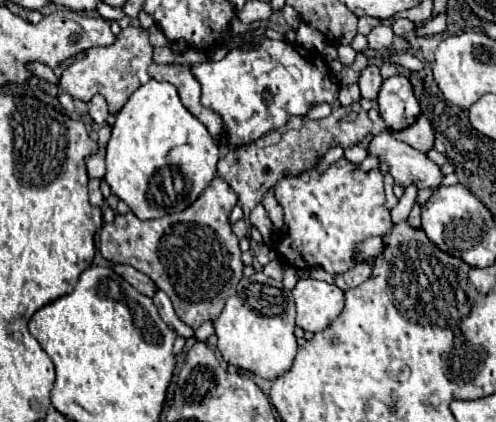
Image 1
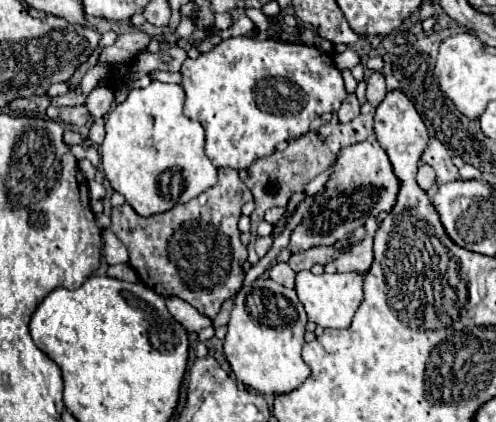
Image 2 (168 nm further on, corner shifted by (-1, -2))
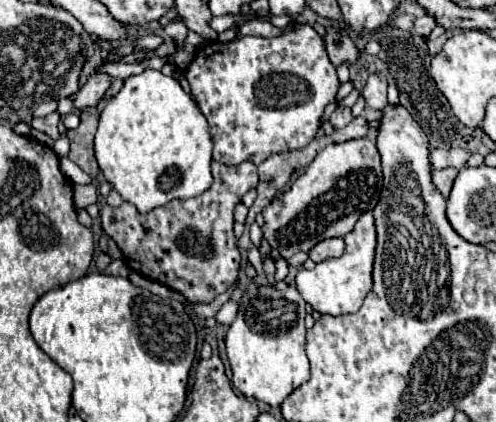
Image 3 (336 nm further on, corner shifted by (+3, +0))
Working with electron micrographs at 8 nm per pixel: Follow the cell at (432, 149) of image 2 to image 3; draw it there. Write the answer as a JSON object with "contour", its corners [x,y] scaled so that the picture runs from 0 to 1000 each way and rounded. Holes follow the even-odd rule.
{"contour":[[[887,400],[883,410],[875,410],[875,415],[871,415],[871,424],[875,424],[879,443],[887,448],[887,457],[891,457],[895,467],[903,467],[903,462],[907,462],[907,448],[911,448],[911,434],[915,434],[919,415],[923,415],[923,405],[919,405],[919,400]]]}

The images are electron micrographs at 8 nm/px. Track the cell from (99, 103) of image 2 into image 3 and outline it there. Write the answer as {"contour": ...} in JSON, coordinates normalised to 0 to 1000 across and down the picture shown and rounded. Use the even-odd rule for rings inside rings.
{"contour":[[[185,173],[177,182],[177,192],[161,206],[161,216],[149,225],[149,249],[153,258],[169,258],[169,254],[185,254],[198,249],[202,235],[210,230],[210,220],[218,216],[226,197],[226,182],[218,173]]]}

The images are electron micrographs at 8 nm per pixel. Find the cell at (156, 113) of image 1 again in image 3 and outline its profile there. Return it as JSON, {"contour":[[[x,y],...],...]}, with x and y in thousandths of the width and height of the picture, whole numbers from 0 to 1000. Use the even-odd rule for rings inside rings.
{"contour":[[[290,164],[286,173],[258,182],[246,211],[214,244],[202,268],[190,363],[214,429],[250,467],[250,476],[274,486],[282,505],[302,505],[347,472],[395,467],[427,438],[427,329],[415,277],[351,182],[335,182],[310,164]]]}

